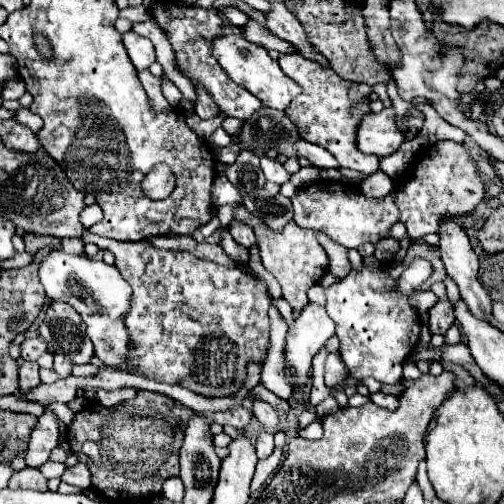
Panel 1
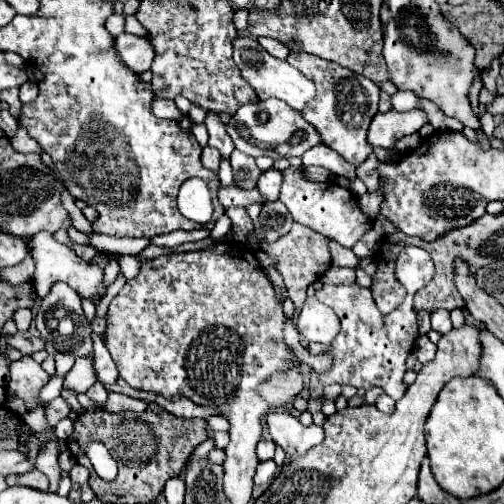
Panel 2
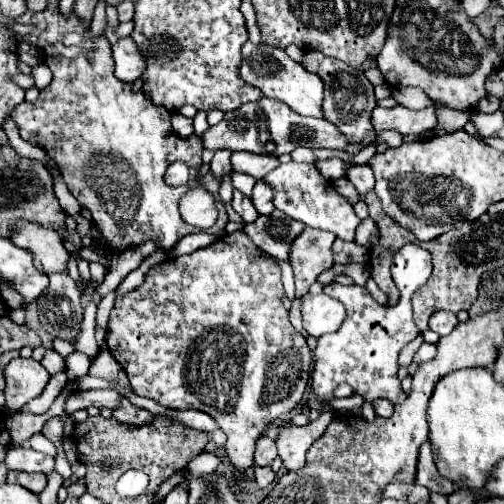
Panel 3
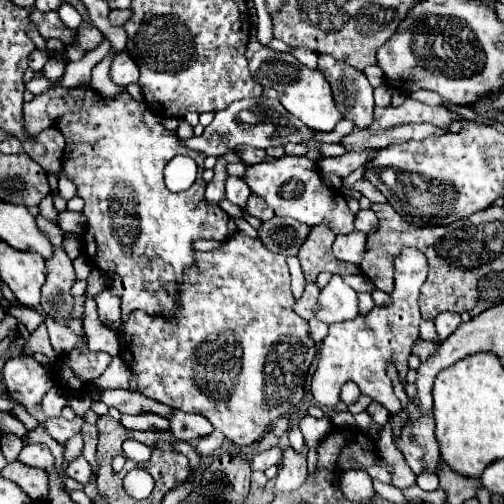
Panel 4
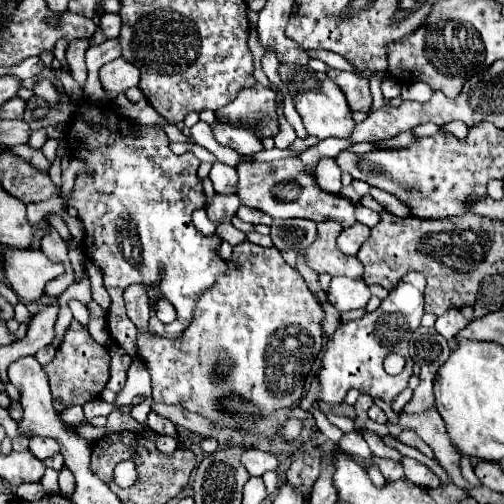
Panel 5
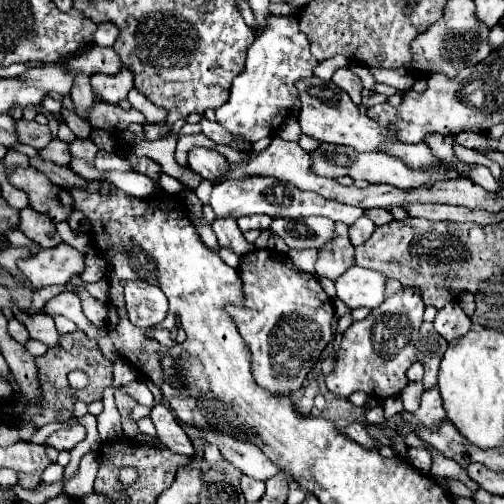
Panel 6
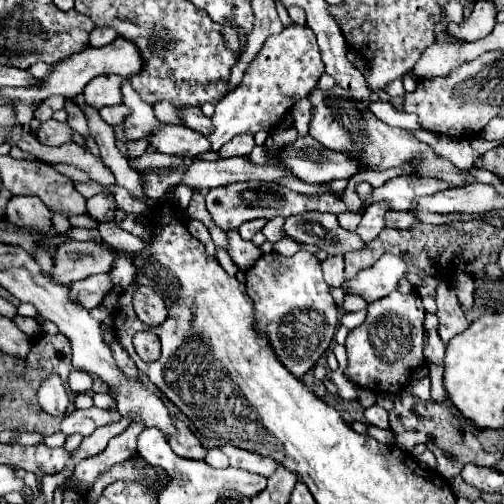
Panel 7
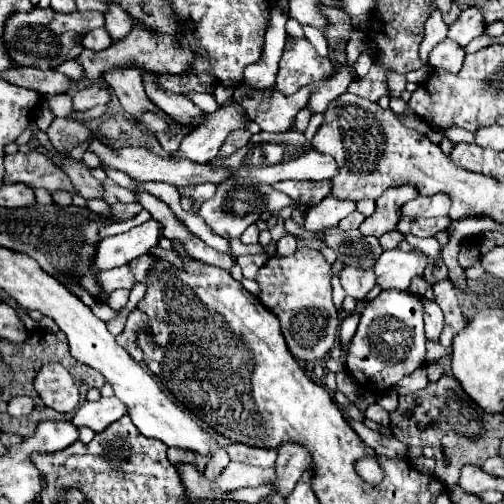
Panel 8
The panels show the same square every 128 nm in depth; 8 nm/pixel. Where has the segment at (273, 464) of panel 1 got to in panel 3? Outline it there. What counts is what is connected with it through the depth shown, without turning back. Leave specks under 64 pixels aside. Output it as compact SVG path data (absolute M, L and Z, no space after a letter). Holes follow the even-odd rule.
M256 466L254 468L254 478L256 478L258 486L266 488L268 484L272 484L276 480L276 474L274 474L274 470L270 466Z

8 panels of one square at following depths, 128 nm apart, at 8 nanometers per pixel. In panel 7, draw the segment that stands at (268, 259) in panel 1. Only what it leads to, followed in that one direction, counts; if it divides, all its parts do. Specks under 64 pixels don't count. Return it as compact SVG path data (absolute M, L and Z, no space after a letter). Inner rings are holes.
M352 212L340 214L340 216L338 216L338 222L340 222L340 226L342 226L344 230L354 232L356 226L358 226L358 222L360 222L360 214L352 214ZM329 256L321 263L322 274L324 280L330 284L330 286L342 286L344 284L344 256Z

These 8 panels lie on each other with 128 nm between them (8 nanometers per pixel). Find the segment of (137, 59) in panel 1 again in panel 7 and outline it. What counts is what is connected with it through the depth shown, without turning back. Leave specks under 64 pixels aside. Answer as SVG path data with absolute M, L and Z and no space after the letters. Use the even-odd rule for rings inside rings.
M98 76L86 84L82 94L94 108L116 106L122 104L122 84L124 78L120 76Z

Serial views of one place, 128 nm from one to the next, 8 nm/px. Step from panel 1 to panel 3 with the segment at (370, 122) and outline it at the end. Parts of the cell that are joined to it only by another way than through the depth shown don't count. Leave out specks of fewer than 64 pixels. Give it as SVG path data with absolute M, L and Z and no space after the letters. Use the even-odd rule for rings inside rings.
M376 106L372 112L372 124L376 134L384 130L394 130L400 134L424 134L436 128L434 108L424 110L408 110L404 106L380 108Z

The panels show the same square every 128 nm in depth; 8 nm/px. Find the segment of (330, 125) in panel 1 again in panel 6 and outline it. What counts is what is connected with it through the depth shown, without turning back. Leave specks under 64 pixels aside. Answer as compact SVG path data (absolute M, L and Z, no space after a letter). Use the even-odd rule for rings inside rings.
M350 68L336 70L334 76L332 76L332 82L336 86L340 86L344 92L348 92L348 96L352 98L352 102L356 106L362 104L362 82L360 82L360 78L354 72L350 72Z

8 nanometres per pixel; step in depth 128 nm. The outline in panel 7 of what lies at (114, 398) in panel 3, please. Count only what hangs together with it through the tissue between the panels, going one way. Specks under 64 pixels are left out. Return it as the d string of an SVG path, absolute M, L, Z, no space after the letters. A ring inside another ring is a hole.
M230 444L220 447L220 449L228 456L232 468L242 468L246 472L260 474L264 478L272 476L272 472L276 470L276 462L272 458L264 458L260 454L252 454L248 450L242 450L242 448L236 448Z

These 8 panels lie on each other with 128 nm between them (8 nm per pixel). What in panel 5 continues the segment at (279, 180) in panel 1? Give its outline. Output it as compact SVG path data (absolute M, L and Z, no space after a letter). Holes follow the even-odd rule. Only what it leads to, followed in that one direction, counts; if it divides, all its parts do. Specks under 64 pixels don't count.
M240 206L238 208L238 216L244 220L244 222L250 222L250 224L272 224L272 218L268 216L268 214L264 214L264 212L260 212L260 210L256 210L256 208L250 208L250 206Z

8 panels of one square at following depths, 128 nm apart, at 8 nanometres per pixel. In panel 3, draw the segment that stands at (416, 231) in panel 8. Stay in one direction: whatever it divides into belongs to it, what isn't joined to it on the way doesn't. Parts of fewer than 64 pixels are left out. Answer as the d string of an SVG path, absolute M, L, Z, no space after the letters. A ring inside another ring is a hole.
M366 218L360 222L360 226L356 228L354 242L364 246L364 248L372 248L378 242L378 226L374 224L372 218Z

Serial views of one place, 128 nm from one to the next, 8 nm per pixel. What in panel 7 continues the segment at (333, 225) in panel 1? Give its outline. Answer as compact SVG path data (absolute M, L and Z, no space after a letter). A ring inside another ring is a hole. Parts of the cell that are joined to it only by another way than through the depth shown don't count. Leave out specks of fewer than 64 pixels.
M236 182L236 184L228 184L228 186L220 186L220 188L210 190L206 194L206 208L208 208L212 220L216 222L216 226L220 226L222 230L238 228L242 222L254 220L254 218L272 220L276 216L294 216L294 214L302 214L302 212L308 212L308 210L332 212L336 216L342 214L342 212L352 212L334 194L304 196L304 194L292 192L290 188L280 186L280 184L256 184L256 182Z

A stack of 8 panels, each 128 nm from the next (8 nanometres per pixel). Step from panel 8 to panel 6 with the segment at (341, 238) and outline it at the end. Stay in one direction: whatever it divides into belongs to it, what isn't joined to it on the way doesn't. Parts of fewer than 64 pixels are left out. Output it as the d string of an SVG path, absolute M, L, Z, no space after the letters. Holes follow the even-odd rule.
M321 216L276 218L272 220L270 230L280 236L288 248L320 248L332 238L334 222Z

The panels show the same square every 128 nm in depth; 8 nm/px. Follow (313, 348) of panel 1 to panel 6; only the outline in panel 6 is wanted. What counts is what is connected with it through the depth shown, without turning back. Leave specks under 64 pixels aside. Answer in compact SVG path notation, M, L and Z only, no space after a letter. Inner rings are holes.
M352 266L336 280L336 296L350 310L356 308L376 308L384 302L384 284L386 278L378 272Z

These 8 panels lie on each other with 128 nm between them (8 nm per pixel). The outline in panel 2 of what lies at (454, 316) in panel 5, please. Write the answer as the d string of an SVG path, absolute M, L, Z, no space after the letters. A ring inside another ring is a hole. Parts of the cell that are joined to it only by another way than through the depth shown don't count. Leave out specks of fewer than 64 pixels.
M440 308L432 312L432 330L440 332L440 334L448 334L452 330L452 322L450 322L450 312Z

